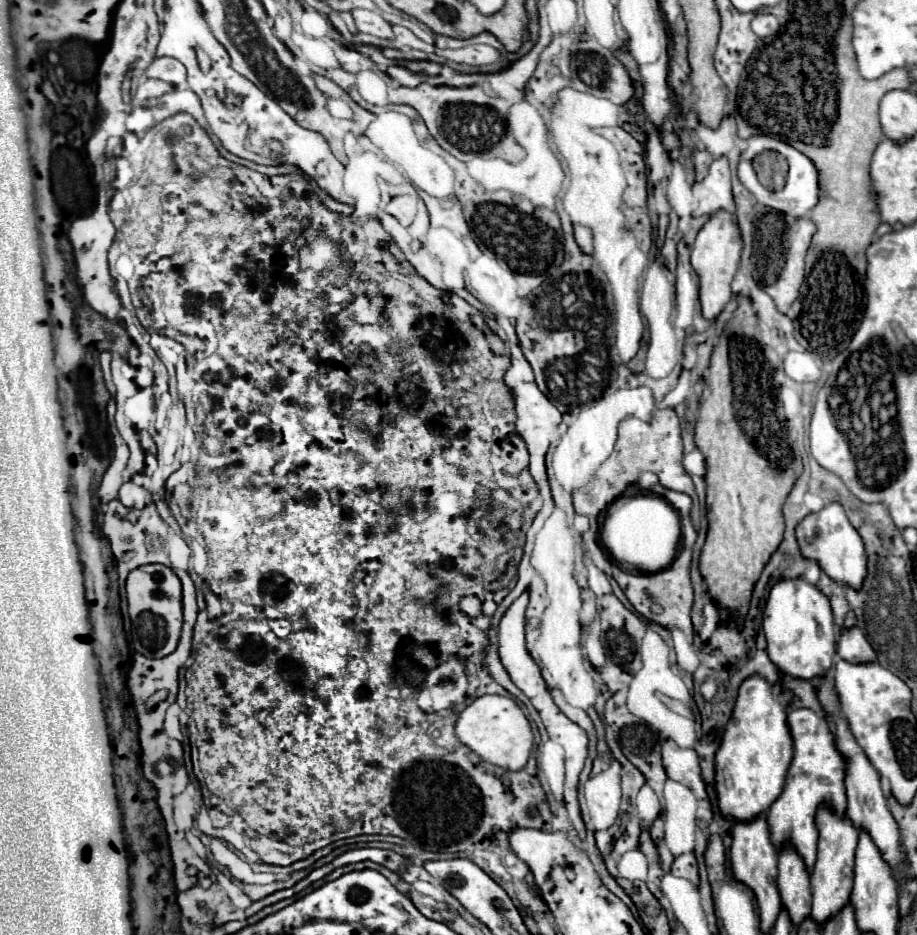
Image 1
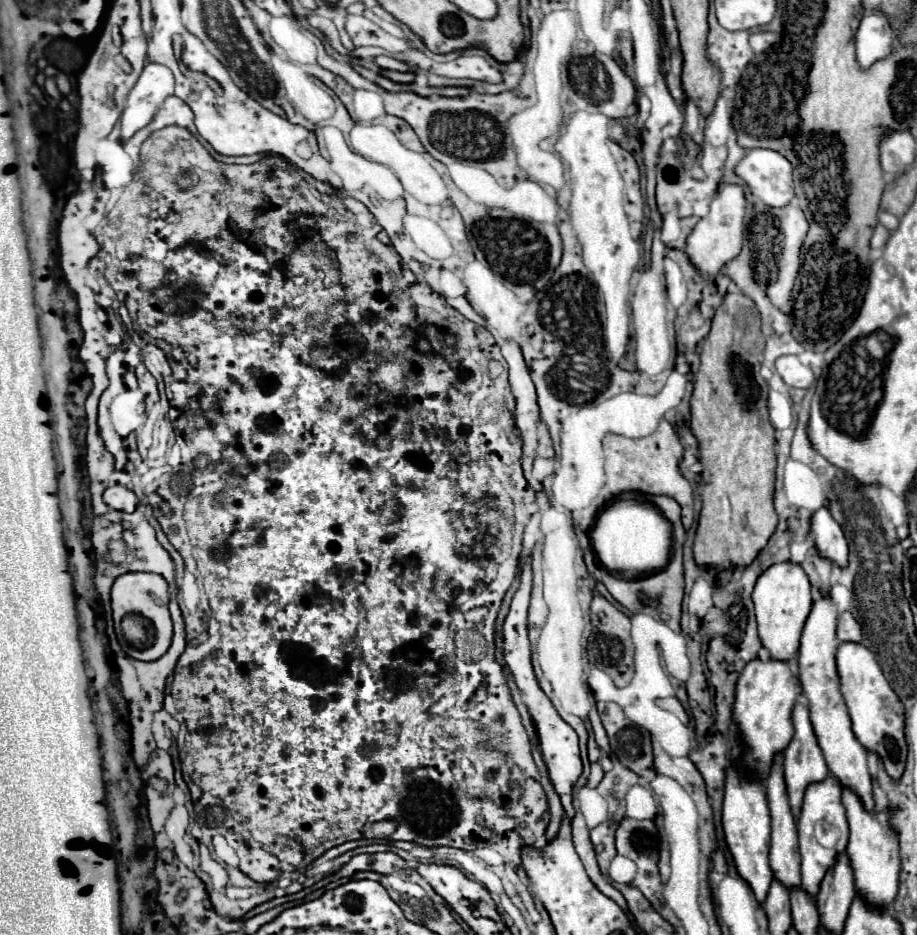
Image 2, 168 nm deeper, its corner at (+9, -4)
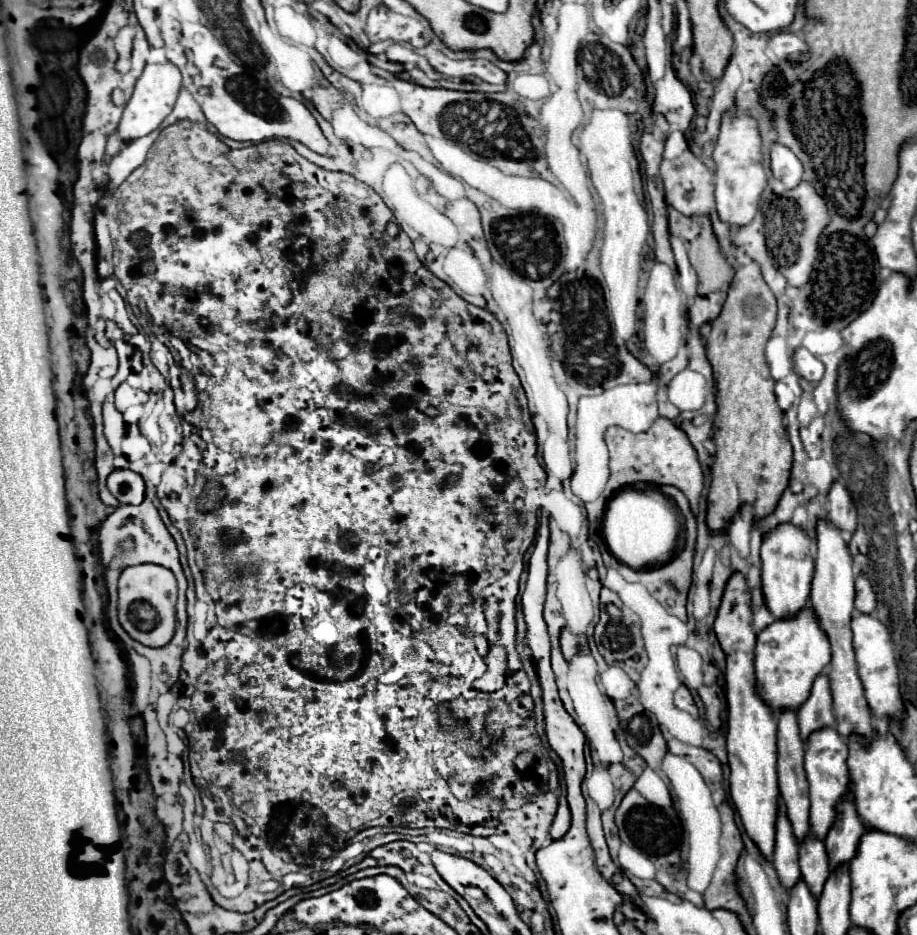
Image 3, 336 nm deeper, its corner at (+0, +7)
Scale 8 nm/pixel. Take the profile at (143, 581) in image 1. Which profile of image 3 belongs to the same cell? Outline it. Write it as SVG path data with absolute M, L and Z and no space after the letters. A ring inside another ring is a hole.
M160 565L126 567L118 579L118 619L124 631L148 647L164 647L176 629L176 577Z

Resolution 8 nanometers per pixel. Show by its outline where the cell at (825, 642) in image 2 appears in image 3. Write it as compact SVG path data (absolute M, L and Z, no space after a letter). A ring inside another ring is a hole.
M818 519L816 523L816 565L814 565L814 579L812 579L812 593L810 605L820 613L820 625L828 633L832 643L832 661L830 661L830 685L832 685L832 699L834 699L834 715L838 723L838 733L848 737L852 733L852 725L860 729L860 733L872 733L870 725L870 711L864 699L864 689L858 677L858 667L852 649L852 631L850 619L854 611L854 571L852 571L852 555L848 551L848 543L842 539L842 531L834 527L828 519Z

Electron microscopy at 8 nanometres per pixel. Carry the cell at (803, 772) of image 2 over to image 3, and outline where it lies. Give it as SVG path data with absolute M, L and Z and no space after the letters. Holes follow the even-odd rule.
M820 673L812 685L810 697L800 705L798 725L800 737L806 741L808 735L816 729L834 725L834 711L832 711L832 693L830 693L830 679L828 673Z

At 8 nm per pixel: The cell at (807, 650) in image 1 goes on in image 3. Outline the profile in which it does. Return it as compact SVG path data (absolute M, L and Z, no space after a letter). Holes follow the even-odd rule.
M780 523L776 529L762 535L762 593L766 607L772 611L774 617L792 617L800 605L808 603L810 597L810 583L812 583L812 539L808 533L794 523Z

